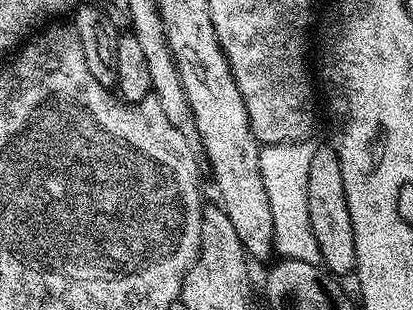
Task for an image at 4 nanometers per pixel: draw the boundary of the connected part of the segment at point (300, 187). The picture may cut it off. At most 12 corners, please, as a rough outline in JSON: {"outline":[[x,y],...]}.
{"outline":[[311,139],[263,145],[280,258],[322,266],[309,223]]}

